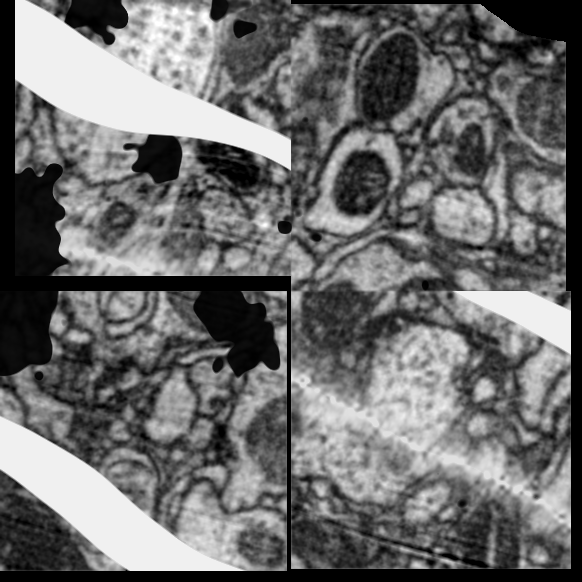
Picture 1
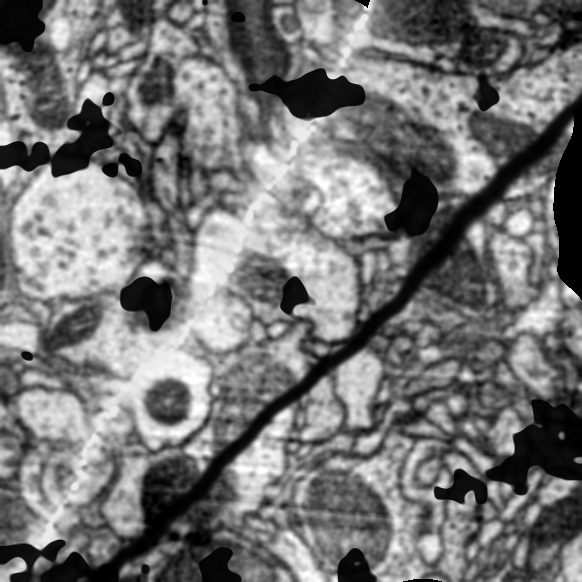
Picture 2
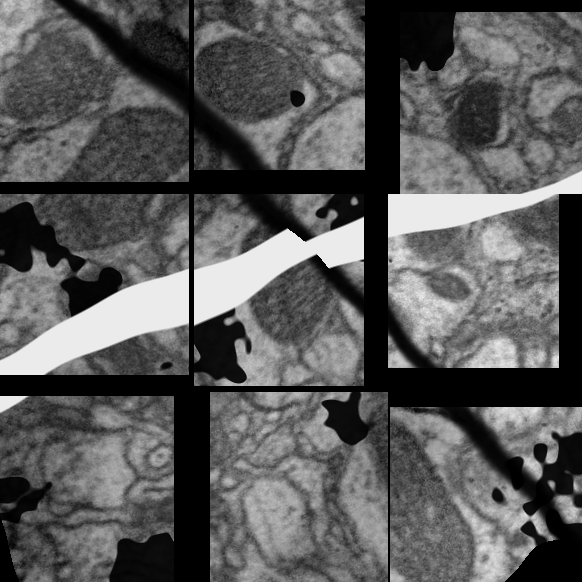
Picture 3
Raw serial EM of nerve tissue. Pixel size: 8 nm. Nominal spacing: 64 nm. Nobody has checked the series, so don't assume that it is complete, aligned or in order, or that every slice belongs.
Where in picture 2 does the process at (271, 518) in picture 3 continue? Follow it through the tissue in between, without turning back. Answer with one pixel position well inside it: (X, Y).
(358, 378)

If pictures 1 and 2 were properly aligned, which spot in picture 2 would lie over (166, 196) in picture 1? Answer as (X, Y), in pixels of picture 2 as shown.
(19, 131)

